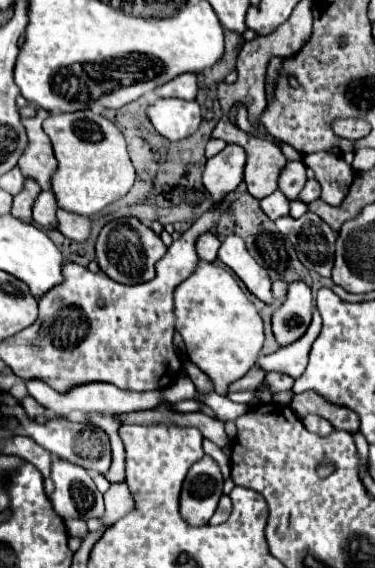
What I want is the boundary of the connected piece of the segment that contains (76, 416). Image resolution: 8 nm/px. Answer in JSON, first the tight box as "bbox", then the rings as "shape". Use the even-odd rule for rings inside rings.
{"bbox":[26,377,196,423],"shape":[[[184,377],[184,379],[178,379],[176,383],[172,383],[168,389],[162,389],[162,391],[148,391],[148,392],[134,392],[134,391],[122,391],[122,389],[116,389],[114,385],[108,385],[108,383],[88,383],[88,385],[80,385],[80,387],[74,387],[70,393],[66,395],[60,395],[58,391],[54,391],[52,387],[48,387],[46,383],[38,381],[38,379],[30,379],[26,383],[28,387],[28,393],[48,411],[56,413],[56,415],[68,419],[72,422],[83,423],[86,413],[106,413],[106,415],[120,415],[120,413],[132,413],[132,411],[138,411],[138,409],[154,409],[158,407],[160,403],[168,401],[168,403],[176,403],[176,401],[182,401],[182,399],[192,399],[196,395],[196,389],[194,389],[194,383],[190,381],[190,377]]]}

